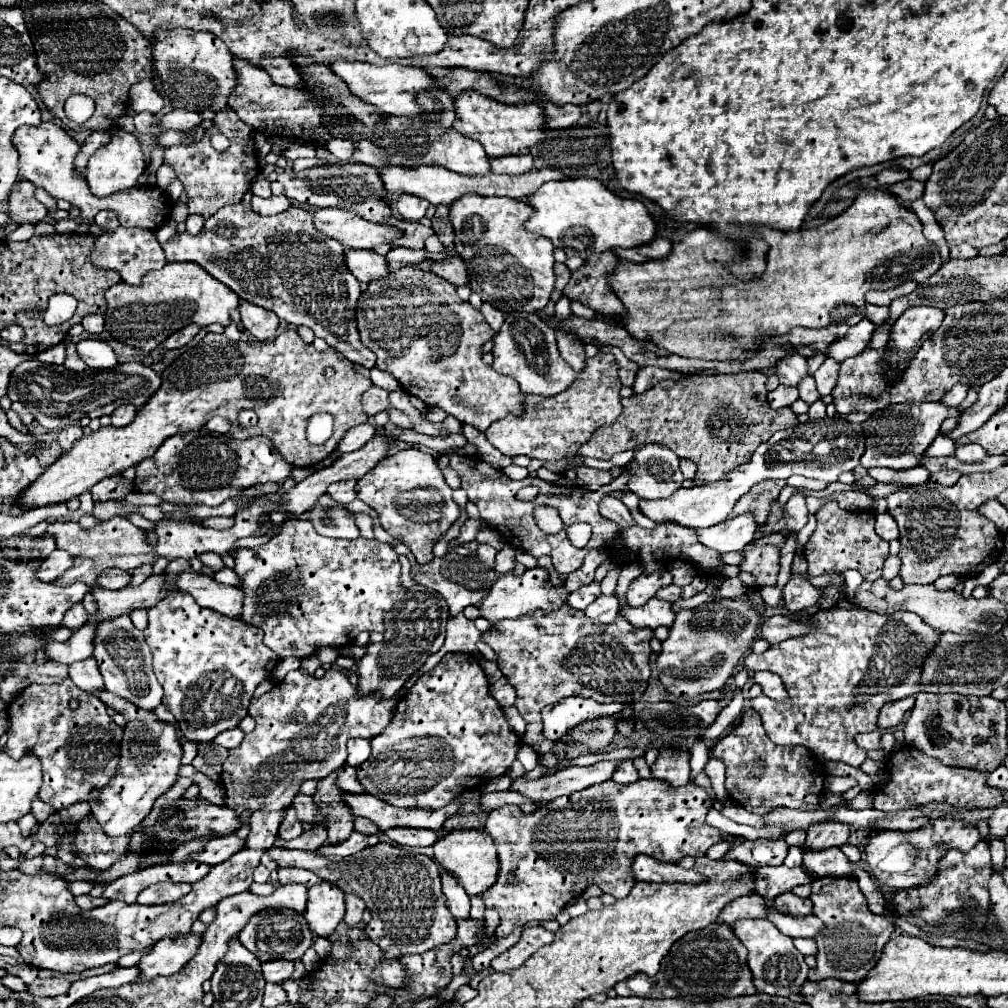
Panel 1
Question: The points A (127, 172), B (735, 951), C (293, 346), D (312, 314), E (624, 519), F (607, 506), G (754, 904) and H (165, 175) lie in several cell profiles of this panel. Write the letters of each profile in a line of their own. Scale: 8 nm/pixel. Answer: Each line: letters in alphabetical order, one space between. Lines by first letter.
A
B
C
D
E F
G
H

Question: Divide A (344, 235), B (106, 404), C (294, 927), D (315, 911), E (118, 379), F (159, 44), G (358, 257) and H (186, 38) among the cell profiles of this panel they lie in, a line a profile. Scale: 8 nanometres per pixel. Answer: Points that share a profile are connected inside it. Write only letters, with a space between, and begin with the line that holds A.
A
B E
C
D
F H
G

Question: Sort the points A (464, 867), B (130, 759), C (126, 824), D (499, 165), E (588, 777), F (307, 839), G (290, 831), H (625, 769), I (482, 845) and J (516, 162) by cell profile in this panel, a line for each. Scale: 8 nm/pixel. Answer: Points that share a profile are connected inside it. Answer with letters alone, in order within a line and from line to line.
A I
B C
D J
E
F
G
H

